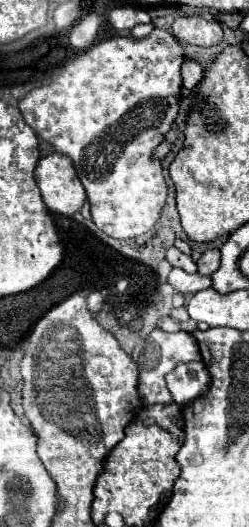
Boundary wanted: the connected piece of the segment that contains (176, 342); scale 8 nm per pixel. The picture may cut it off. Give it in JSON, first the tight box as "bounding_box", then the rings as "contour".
{"bounding_box":[137,329,201,407],"contour":[[[153,329],[147,339],[145,339],[145,347],[143,347],[143,353],[139,355],[139,361],[137,361],[137,369],[139,369],[139,397],[143,401],[145,407],[149,405],[171,405],[175,403],[171,399],[171,393],[167,391],[167,385],[165,385],[165,375],[171,373],[179,363],[193,363],[193,361],[201,361],[201,355],[199,355],[199,345],[195,343],[195,337],[191,333],[185,333],[185,331],[179,331],[179,333],[165,333],[161,329]]]}

